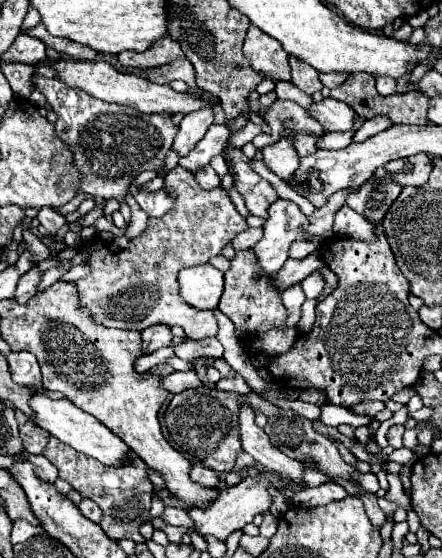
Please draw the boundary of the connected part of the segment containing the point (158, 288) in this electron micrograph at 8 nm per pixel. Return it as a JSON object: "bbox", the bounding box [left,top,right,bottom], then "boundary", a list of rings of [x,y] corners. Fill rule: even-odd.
{"bbox":[77,166,247,340],"boundary":[[[181,166],[165,176],[165,186],[177,198],[175,208],[161,218],[149,218],[147,230],[133,238],[125,250],[93,240],[87,248],[91,276],[77,280],[77,292],[81,304],[87,306],[95,322],[103,326],[141,332],[161,322],[167,326],[181,326],[187,338],[201,340],[217,334],[217,320],[213,312],[197,310],[179,298],[177,274],[183,268],[205,264],[209,258],[217,256],[227,242],[247,228],[247,222],[235,210],[223,188],[199,188],[193,174]]]}

